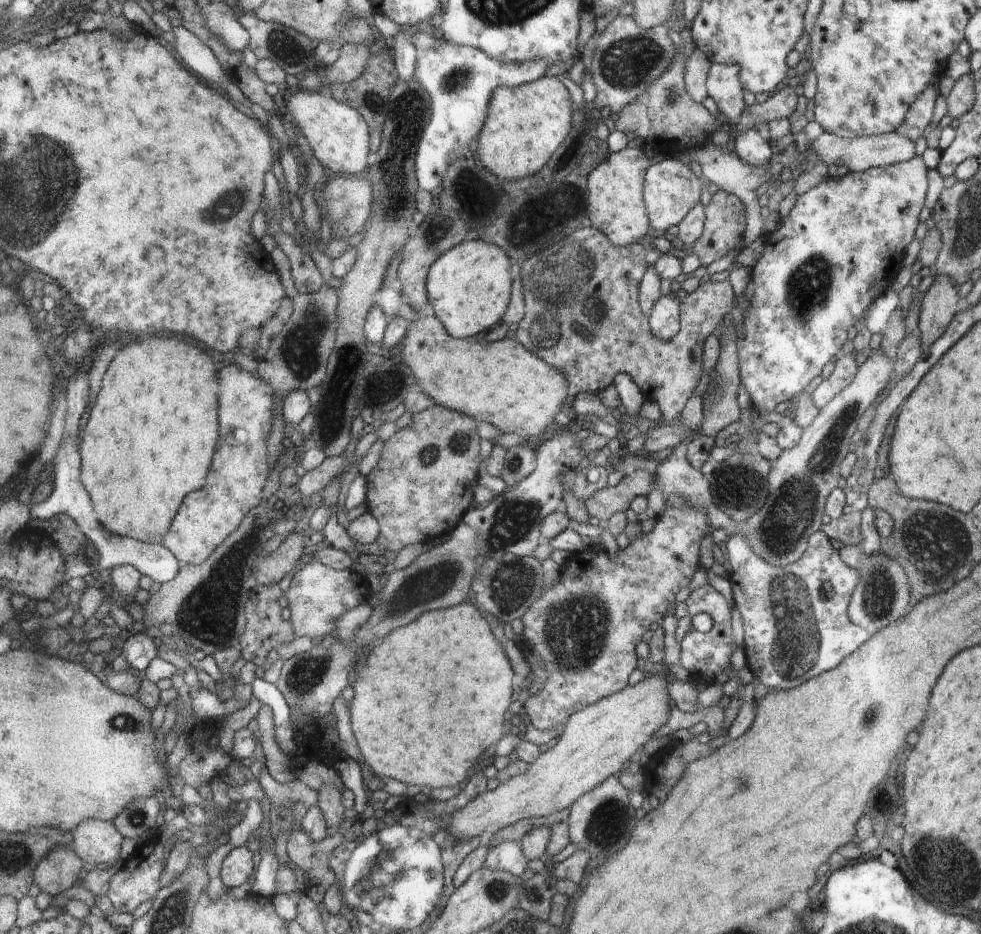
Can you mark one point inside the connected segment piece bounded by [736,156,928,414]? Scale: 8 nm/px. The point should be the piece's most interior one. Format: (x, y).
(840, 248)

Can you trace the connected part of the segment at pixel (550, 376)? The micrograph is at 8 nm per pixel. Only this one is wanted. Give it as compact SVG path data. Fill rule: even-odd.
M433 315L423 319L416 318L411 322L402 345L396 350L410 366L408 370L414 377L415 387L420 386L420 392L424 392L428 398L432 396L436 404L448 406L450 410L471 416L478 422L494 424L506 437L513 433L525 439L540 436L554 422L554 416L561 411L562 404L566 404L567 378L564 378L556 367L538 358L534 352L529 351L523 343L518 344L516 340L506 338L498 342L474 342L470 339L459 339L448 332L443 323L438 322L438 318Z

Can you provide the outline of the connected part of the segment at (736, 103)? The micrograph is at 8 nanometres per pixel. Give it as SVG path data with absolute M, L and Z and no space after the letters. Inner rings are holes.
M711 63L707 76L707 92L710 98L712 98L712 100L718 105L720 113L724 114L725 118L730 123L733 123L733 126L739 122L739 118L746 108L742 90L743 88L740 86L739 80L738 65Z

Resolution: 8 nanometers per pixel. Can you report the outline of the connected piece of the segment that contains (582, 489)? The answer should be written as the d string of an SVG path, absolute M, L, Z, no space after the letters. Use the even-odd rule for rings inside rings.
M590 465L584 469L571 469L562 476L563 492L572 492L583 503L594 494L608 485L606 467Z

